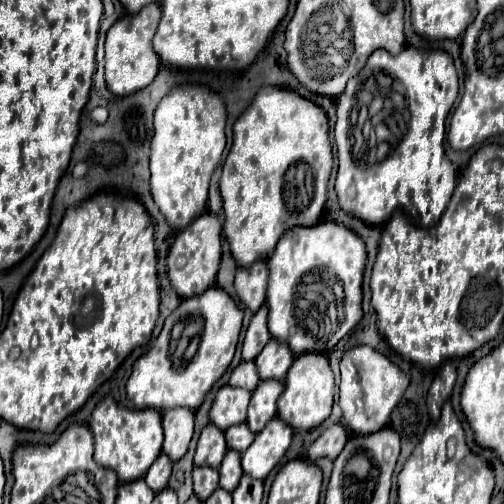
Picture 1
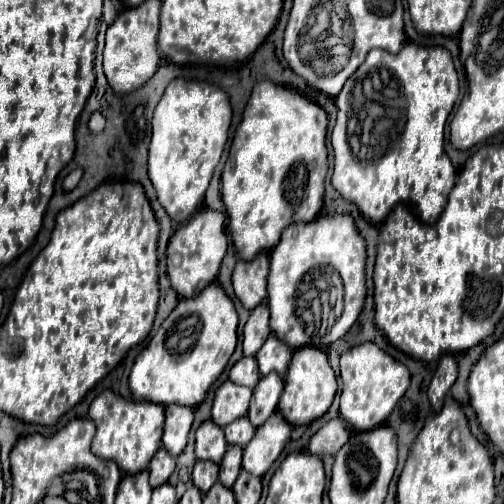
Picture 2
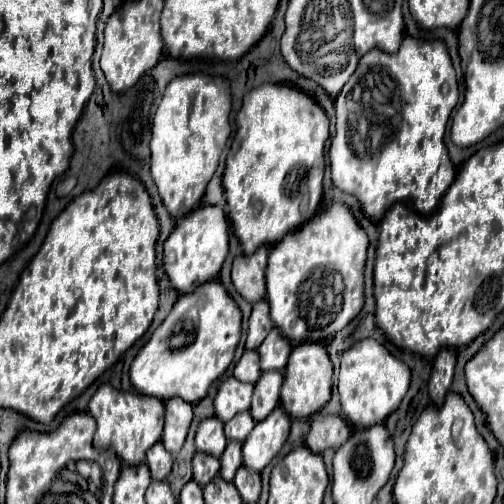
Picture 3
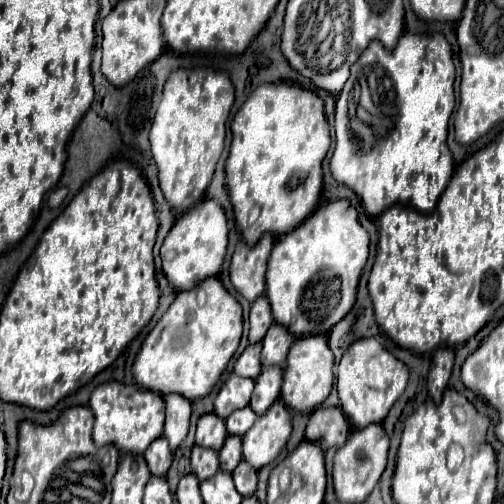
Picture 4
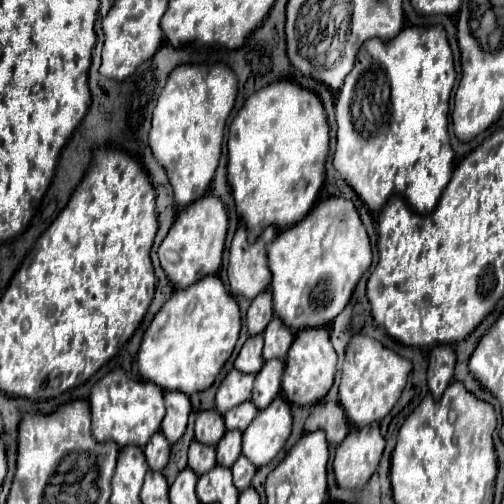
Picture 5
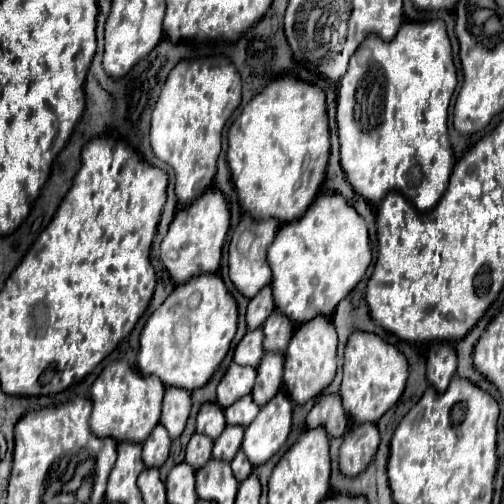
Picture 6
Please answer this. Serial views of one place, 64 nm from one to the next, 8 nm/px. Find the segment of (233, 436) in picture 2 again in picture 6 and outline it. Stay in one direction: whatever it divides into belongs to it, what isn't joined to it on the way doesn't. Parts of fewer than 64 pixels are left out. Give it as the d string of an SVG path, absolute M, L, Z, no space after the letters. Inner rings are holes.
M246 394L240 400L236 400L232 406L224 408L224 414L226 414L228 424L244 424L244 426L248 426L256 418L258 410L260 410L258 404L252 400L250 394Z

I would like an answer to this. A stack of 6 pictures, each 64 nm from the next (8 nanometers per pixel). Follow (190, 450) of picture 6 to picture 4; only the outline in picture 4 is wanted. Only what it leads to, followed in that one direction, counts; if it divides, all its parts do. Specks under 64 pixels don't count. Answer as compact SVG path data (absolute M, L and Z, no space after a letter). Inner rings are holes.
M194 446L190 456L190 466L192 466L192 472L198 476L198 480L206 480L218 470L218 452Z

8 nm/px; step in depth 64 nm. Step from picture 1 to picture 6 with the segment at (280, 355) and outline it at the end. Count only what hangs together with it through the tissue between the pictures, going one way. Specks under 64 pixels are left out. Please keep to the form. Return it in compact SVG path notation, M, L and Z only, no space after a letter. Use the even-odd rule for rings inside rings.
M274 310L264 322L264 334L266 334L264 350L284 354L284 348L288 346L288 340L292 338L292 330L294 330L294 324L282 312Z

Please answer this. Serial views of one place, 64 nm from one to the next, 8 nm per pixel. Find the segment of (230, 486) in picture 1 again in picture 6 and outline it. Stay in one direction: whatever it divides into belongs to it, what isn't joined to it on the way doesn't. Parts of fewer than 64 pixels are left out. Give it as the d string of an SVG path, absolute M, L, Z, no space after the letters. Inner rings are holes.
M242 424L236 426L226 426L224 432L220 434L220 438L214 442L214 452L212 456L218 460L232 460L234 454L238 452L240 444L244 438L244 428Z

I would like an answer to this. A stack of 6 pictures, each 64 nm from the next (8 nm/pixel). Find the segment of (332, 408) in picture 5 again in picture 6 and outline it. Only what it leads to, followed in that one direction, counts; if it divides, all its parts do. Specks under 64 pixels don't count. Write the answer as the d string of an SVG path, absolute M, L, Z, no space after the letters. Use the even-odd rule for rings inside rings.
M324 392L316 398L316 404L306 416L306 426L316 428L320 424L326 426L326 432L330 436L342 436L348 430L348 416L342 408L338 394Z

